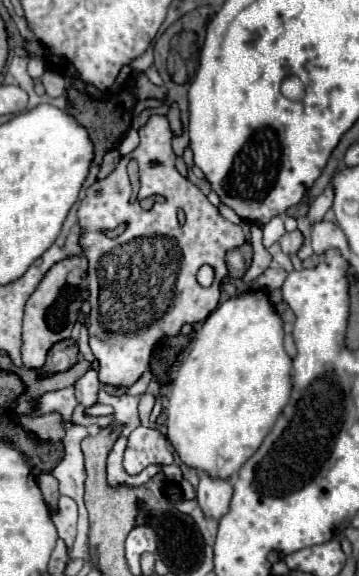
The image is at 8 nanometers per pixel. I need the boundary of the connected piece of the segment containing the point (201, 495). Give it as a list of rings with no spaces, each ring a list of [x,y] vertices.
[[[199,472],[199,486],[197,486],[197,502],[205,516],[219,520],[225,510],[229,510],[229,498],[233,496],[231,480],[213,478],[207,472]]]

